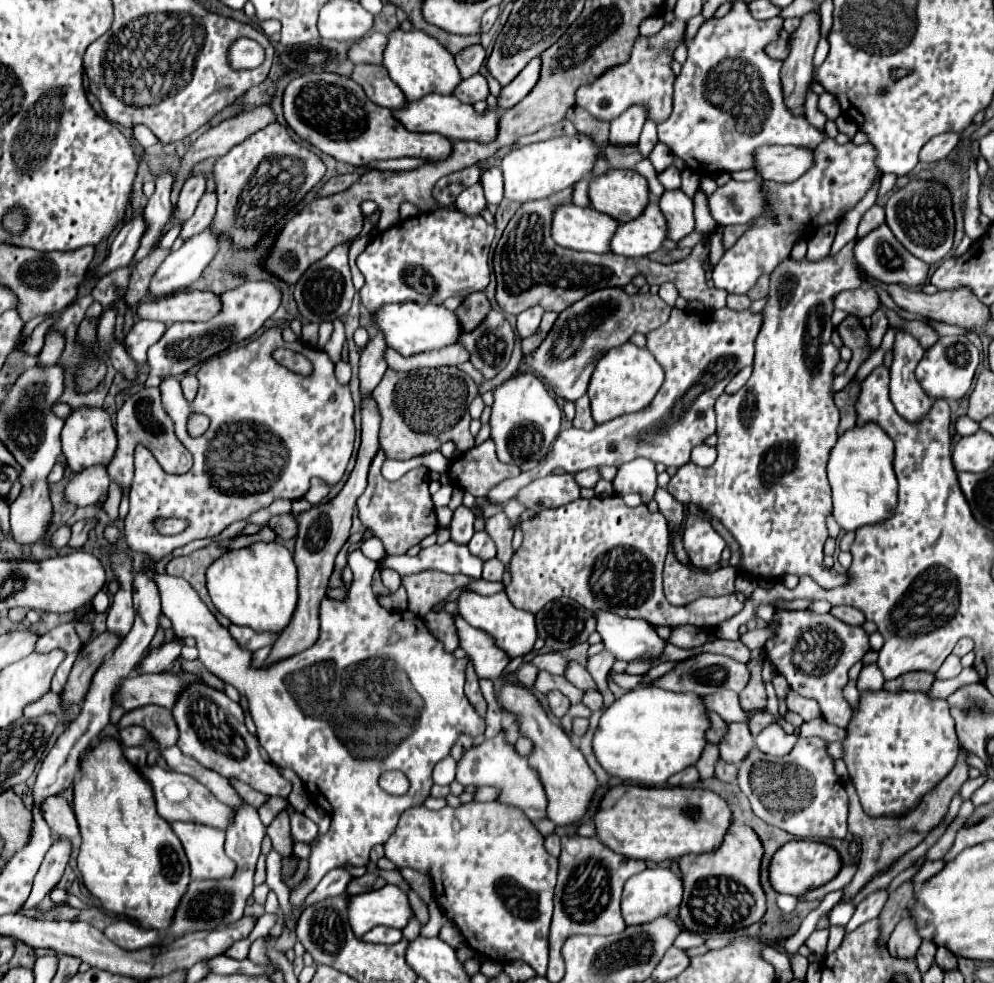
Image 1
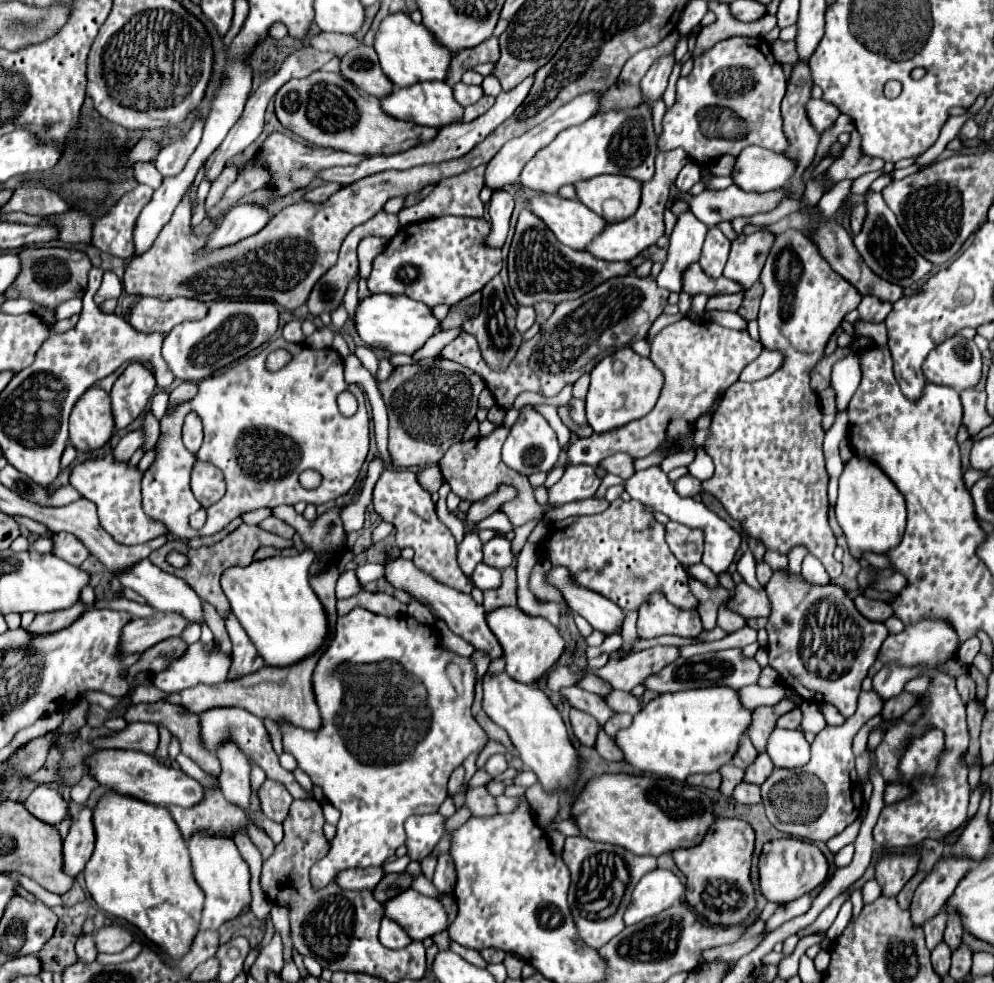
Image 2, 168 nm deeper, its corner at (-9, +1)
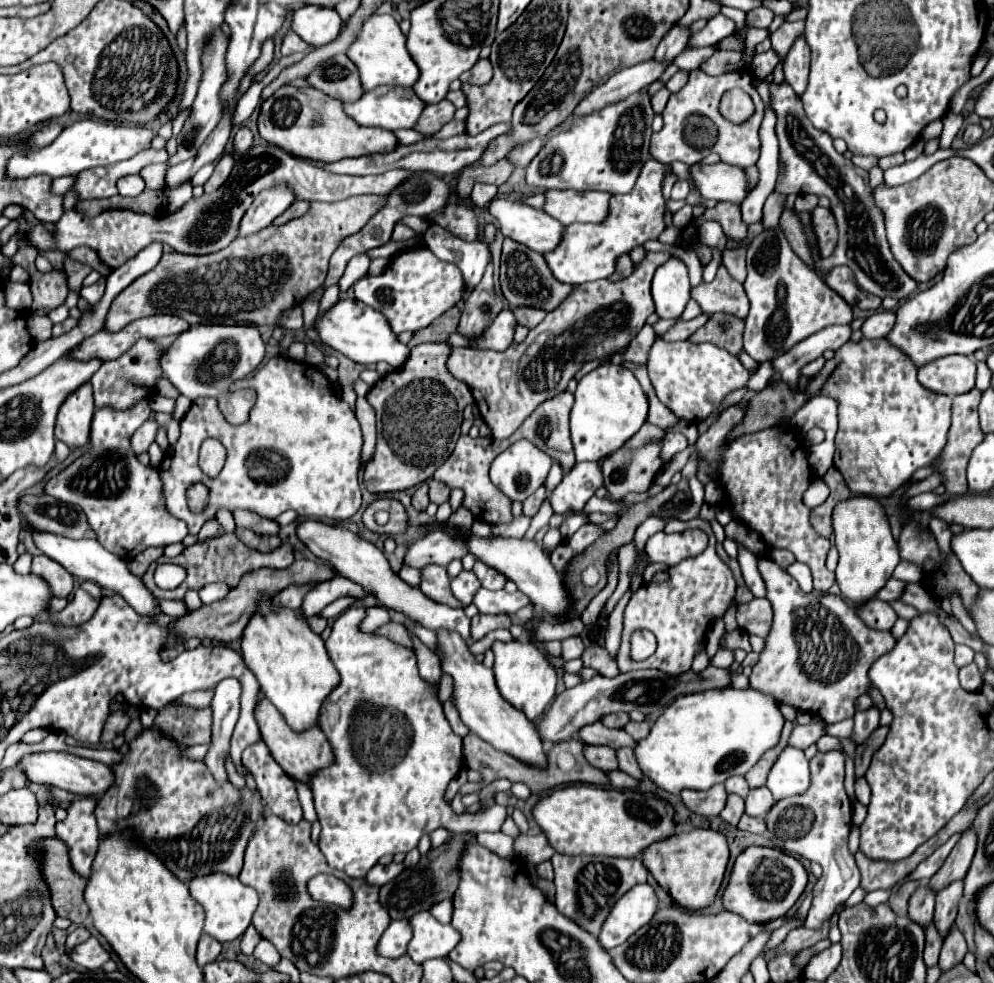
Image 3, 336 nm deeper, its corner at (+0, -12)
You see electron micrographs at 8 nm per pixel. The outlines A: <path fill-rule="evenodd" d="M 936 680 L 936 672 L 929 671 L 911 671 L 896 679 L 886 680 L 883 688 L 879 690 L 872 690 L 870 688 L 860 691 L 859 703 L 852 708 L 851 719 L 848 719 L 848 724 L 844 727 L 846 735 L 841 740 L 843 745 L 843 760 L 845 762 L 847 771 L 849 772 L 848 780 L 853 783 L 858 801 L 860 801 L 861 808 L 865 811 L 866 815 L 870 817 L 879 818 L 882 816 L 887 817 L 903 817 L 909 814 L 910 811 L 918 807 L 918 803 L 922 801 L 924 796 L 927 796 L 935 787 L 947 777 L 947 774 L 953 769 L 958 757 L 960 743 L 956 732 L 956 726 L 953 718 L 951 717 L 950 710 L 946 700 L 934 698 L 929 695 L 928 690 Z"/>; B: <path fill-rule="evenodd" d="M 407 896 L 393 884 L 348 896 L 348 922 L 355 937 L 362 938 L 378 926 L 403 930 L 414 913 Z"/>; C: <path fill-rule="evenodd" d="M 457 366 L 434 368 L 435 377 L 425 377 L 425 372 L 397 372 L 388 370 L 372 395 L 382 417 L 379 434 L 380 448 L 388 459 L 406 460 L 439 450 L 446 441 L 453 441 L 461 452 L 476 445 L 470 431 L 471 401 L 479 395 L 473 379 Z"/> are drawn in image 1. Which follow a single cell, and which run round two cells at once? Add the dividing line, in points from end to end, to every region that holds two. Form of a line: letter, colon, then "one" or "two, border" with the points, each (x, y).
A: two, border (883, 688), (898, 690), (902, 687), (905, 689), (927, 690)
B: one
C: one

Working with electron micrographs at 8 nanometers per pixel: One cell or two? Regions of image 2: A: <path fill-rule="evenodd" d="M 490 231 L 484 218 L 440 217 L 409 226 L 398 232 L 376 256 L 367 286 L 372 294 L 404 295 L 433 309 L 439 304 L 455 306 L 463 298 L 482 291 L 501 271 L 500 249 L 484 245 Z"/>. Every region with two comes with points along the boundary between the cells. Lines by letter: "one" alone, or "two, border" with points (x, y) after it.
A: one

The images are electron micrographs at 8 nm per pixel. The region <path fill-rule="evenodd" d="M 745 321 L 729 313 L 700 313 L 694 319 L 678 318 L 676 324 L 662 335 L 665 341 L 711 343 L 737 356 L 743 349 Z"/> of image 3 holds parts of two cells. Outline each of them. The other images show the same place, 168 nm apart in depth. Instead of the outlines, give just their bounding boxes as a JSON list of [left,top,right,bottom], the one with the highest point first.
[[662,312,710,342],[688,313,745,356]]

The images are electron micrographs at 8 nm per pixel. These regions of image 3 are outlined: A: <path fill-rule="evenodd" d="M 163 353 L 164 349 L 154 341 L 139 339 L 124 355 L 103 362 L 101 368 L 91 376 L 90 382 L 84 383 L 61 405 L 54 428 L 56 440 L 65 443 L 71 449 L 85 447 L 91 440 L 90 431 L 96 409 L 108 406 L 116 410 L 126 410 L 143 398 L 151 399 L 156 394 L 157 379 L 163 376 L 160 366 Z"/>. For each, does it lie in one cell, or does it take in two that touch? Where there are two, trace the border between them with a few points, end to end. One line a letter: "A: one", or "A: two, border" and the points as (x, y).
A: two, border (90, 381), (93, 404), (96, 408)

